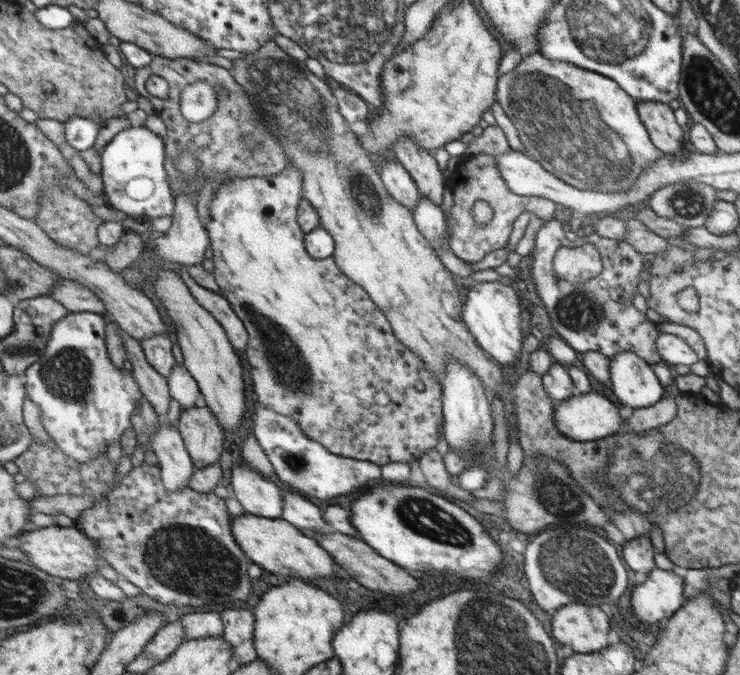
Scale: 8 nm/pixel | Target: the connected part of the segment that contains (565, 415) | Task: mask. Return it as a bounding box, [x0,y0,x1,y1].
[553,392,622,442]

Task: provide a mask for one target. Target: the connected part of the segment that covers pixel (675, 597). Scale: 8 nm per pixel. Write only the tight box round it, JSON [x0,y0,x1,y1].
[631,566,684,622]

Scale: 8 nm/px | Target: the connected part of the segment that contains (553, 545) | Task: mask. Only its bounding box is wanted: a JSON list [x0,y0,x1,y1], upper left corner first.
[524,530,628,612]

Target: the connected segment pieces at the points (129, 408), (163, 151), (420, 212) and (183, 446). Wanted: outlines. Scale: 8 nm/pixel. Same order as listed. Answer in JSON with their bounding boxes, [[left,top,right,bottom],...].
[[26,312,146,463],[102,123,177,217],[412,195,448,246],[152,417,198,491]]

